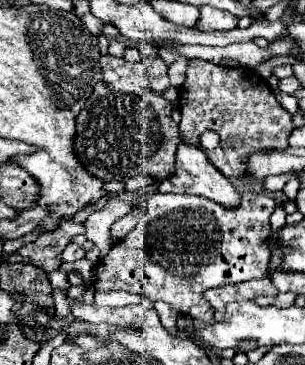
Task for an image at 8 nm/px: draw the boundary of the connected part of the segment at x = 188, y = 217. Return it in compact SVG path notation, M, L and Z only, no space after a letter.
M245 192L243 194L243 202L237 210L225 210L225 206L217 206L217 202L209 202L207 198L197 198L197 196L185 196L185 194L153 194L153 196L147 196L145 200L145 214L141 218L141 222L119 242L113 244L113 248L109 250L109 254L95 266L95 288L101 290L101 292L109 292L109 290L127 290L127 292L135 292L139 296L147 296L149 300L163 300L167 302L175 312L179 314L185 314L185 316L191 316L191 318L197 318L201 322L213 322L213 308L211 304L203 298L203 292L207 288L217 288L217 286L225 286L225 284L237 284L237 282L245 282L245 280L251 280L251 278L261 278L265 272L267 272L267 264L269 264L269 258L271 258L271 250L269 250L269 234L271 234L271 226L269 226L269 218L275 210L275 200L267 194L261 194L261 192Z

